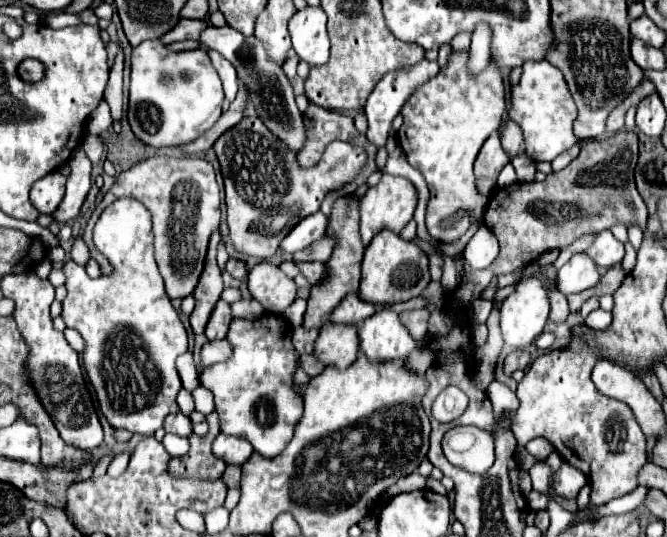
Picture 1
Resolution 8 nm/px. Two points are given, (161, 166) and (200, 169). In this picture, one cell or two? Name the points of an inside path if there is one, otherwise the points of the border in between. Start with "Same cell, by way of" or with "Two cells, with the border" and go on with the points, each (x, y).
Same cell, by way of (182, 164)

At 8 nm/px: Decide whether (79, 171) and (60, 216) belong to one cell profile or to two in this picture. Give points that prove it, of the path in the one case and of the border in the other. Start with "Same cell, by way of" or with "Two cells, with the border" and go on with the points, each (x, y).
Same cell, by way of (73, 196)

